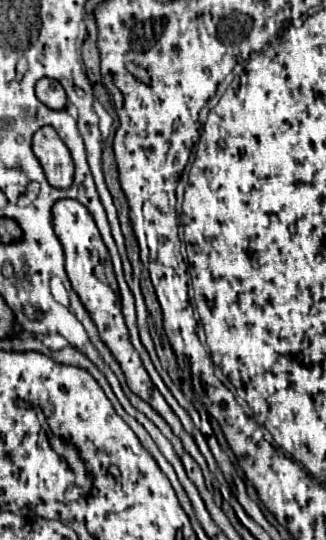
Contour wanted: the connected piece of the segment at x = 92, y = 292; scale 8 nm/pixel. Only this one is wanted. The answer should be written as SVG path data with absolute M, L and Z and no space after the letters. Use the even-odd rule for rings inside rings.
M60 199L52 207L52 221L54 221L54 233L60 239L64 255L66 255L66 273L68 273L68 279L72 283L72 289L78 293L80 301L84 303L86 311L90 313L92 321L96 323L102 341L108 345L108 349L112 351L112 355L120 363L120 367L122 367L122 371L126 375L126 383L128 383L130 391L134 395L138 395L140 399L144 399L152 409L156 409L164 417L164 421L172 427L172 431L176 435L180 435L180 431L182 431L180 419L168 407L168 403L164 401L160 391L156 391L156 387L152 387L152 381L148 379L148 373L146 373L146 369L144 369L144 365L140 361L140 355L130 343L129 331L126 323L124 323L122 311L120 311L120 301L118 301L118 293L116 293L118 285L116 285L116 277L114 277L114 271L112 271L112 263L108 263L106 245L102 243L102 237L100 237L100 233L96 229L96 223L94 223L90 211L80 201ZM96 261L102 261L106 265L106 279L108 279L110 287L106 287L106 283L96 279L96 275L94 275Z

